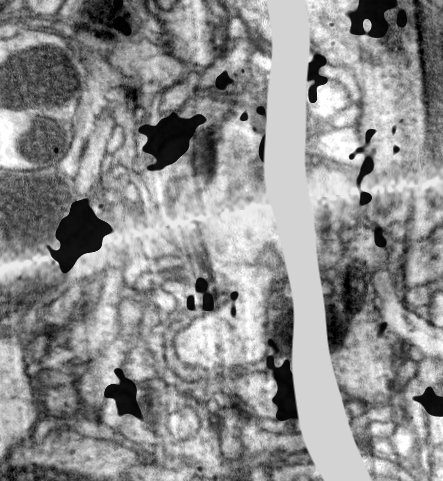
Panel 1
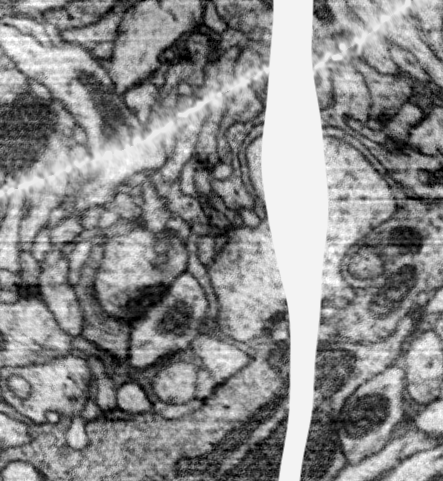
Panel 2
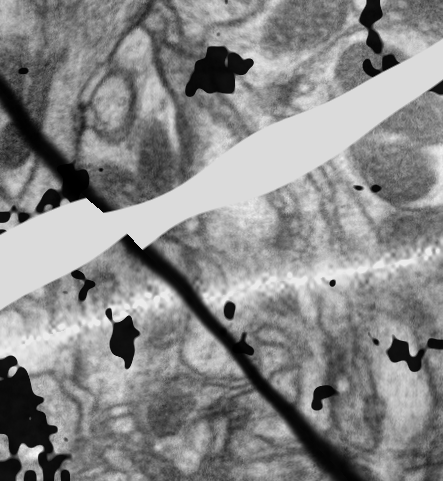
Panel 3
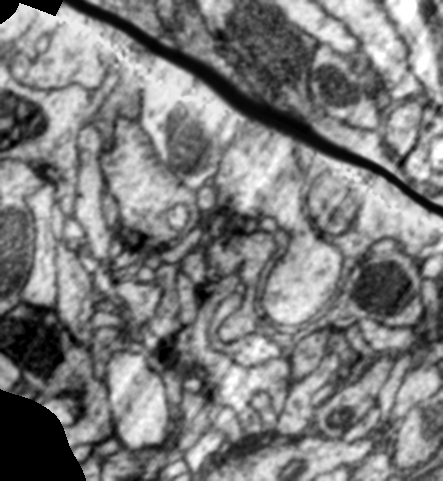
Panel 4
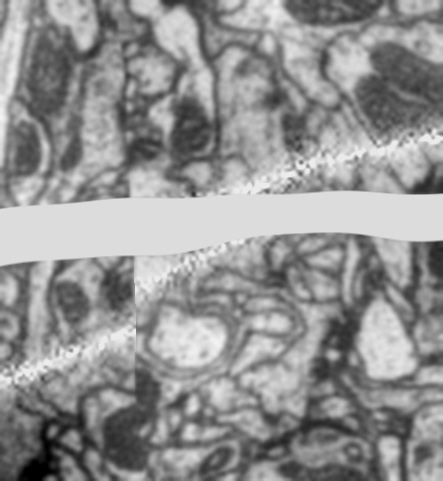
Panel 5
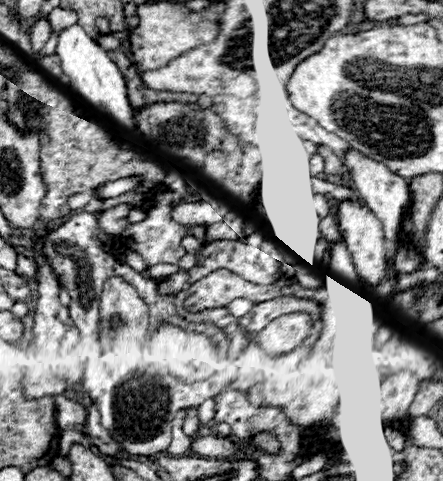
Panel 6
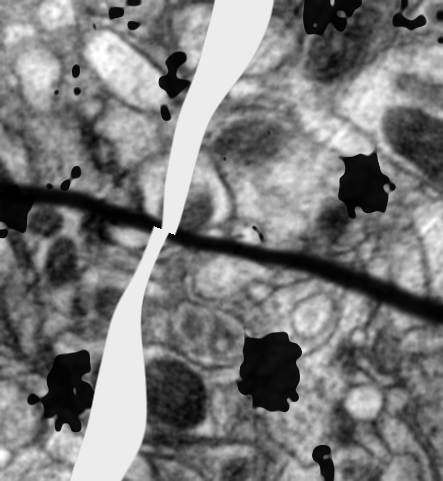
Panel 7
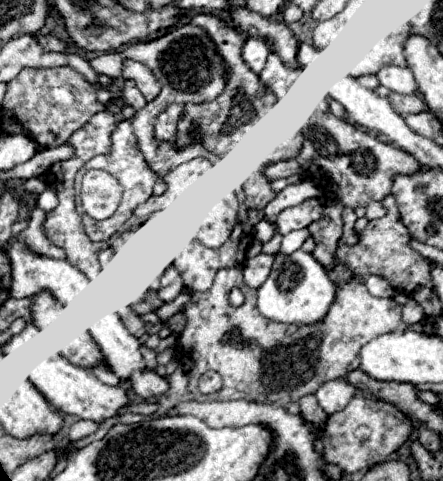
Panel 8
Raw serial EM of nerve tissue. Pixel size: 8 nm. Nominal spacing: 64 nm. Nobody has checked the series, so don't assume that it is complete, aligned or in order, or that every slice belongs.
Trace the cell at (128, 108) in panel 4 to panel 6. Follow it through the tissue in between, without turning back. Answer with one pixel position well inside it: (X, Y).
(139, 95)

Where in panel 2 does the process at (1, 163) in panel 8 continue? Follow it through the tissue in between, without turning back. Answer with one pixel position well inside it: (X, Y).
(162, 17)

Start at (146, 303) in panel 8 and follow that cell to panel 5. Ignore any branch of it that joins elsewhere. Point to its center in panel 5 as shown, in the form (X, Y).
(324, 285)

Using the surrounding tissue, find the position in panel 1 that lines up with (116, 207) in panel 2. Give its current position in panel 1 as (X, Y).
(128, 205)

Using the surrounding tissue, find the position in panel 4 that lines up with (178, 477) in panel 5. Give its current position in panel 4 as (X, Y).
(383, 393)

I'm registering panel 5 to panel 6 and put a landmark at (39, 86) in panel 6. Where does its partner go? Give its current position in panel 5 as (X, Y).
(85, 90)

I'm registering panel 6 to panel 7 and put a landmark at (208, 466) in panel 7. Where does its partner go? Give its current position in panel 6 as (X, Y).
(165, 479)

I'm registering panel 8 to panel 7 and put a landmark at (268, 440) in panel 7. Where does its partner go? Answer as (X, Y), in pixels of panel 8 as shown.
(75, 67)

